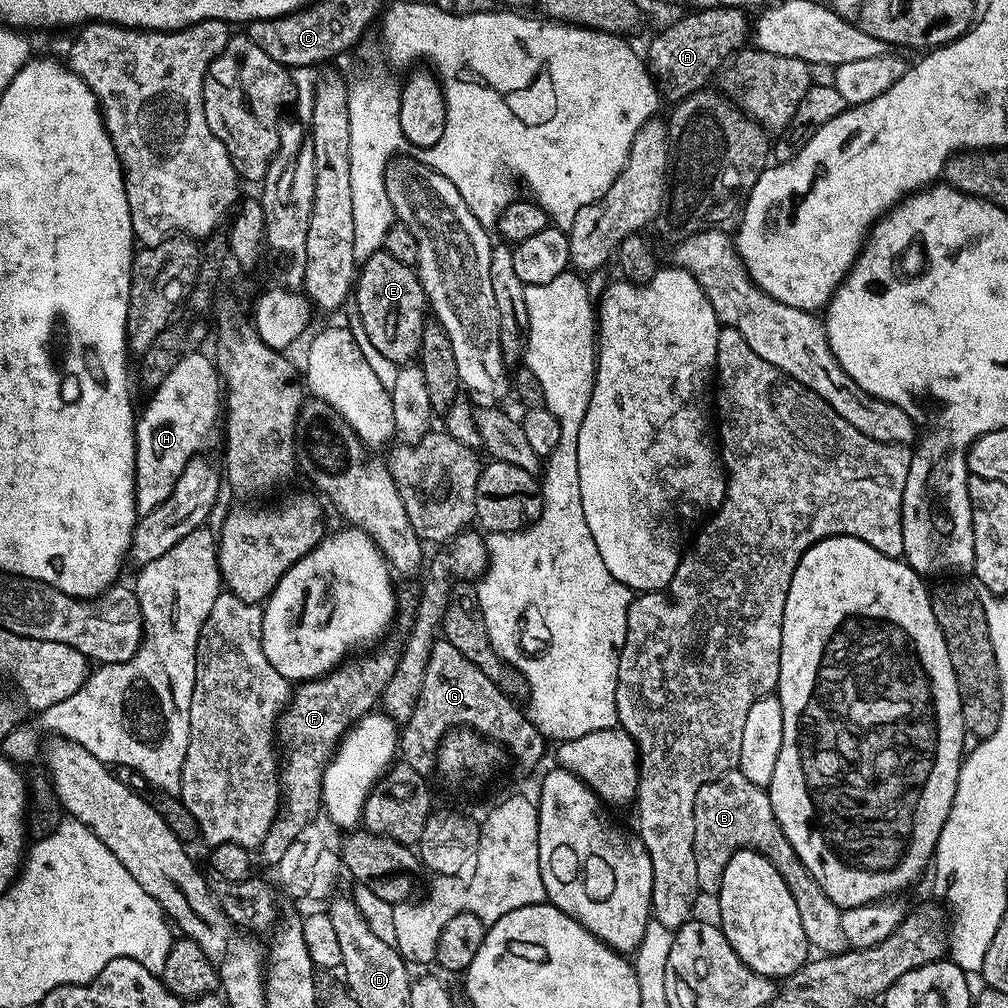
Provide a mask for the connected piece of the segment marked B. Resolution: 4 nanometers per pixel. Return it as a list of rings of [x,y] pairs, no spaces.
[[[733,770],[717,780],[706,782],[706,786],[698,790],[698,798],[694,802],[694,863],[698,869],[701,893],[719,893],[726,862],[730,862],[730,858],[743,848],[761,852],[775,866],[778,874],[782,874],[786,886],[790,886],[790,894],[794,894],[794,906],[798,906],[802,930],[806,930],[806,938],[813,949],[820,948],[816,950],[835,954],[849,947],[846,934],[842,934],[842,910],[826,898],[810,870],[802,866],[802,858],[794,854],[794,846],[790,846],[786,834],[782,834],[782,826],[778,826],[774,818],[767,791],[750,782],[750,778],[740,771]]]

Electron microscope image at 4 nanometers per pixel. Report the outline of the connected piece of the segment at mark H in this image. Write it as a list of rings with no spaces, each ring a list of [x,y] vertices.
[[[203,351],[191,352],[182,357],[178,366],[166,374],[166,378],[151,393],[152,396],[139,413],[136,421],[136,510],[143,514],[154,510],[174,490],[178,478],[184,473],[184,467],[197,455],[196,452],[208,440],[212,427],[216,424],[216,415],[222,412],[222,377],[213,361],[204,357]]]

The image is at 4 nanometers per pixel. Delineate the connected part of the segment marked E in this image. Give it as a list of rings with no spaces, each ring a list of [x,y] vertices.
[[[383,250],[374,253],[359,265],[354,300],[355,296],[355,315],[360,316],[374,350],[399,366],[409,363],[419,353],[426,321],[424,288],[413,265],[398,262],[398,258]]]

